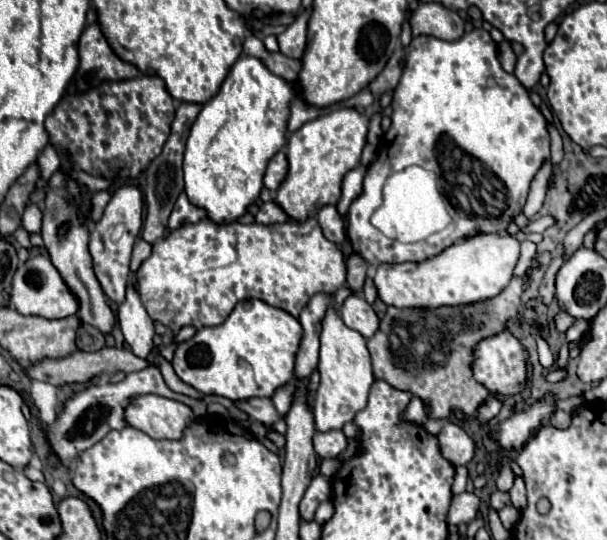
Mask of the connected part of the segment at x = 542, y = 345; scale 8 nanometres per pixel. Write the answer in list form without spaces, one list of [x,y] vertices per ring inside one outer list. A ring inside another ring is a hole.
[[[535,331],[533,333],[535,335],[535,339],[537,339],[537,349],[539,349],[539,361],[544,368],[549,368],[553,364],[555,364],[553,353],[551,353],[551,349],[549,349],[549,345],[547,345],[547,341],[543,339],[543,335],[539,333],[539,331]]]

